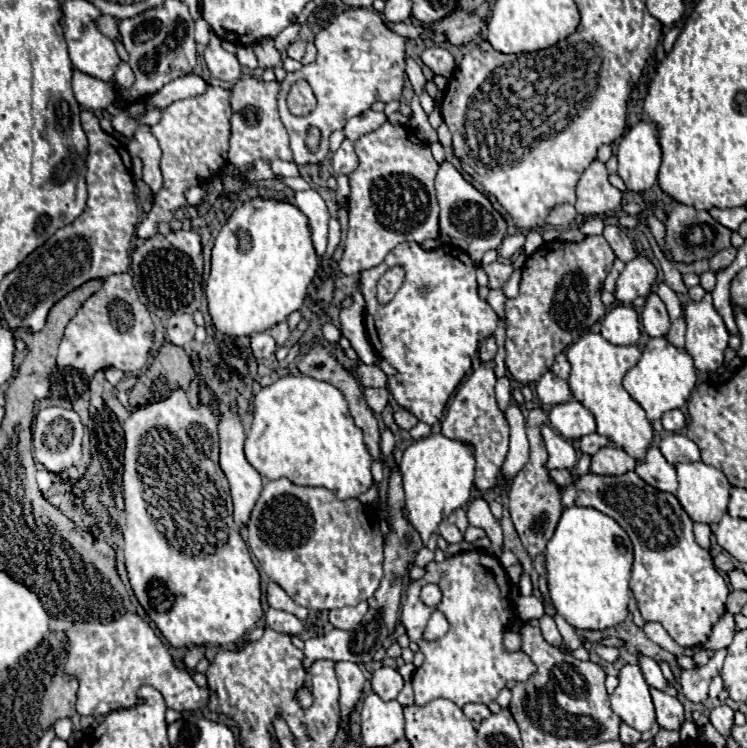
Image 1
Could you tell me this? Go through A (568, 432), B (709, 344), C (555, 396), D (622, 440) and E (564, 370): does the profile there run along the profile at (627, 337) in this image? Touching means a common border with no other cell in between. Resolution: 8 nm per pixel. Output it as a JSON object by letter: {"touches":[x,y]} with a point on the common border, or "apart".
{"A":"apart","B":"apart","C":"apart","D":{"touches":[614,343]},"E":"apart"}

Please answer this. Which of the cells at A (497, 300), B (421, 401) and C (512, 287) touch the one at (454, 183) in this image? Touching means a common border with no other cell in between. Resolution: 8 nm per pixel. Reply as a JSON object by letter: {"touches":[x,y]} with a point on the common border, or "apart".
{"A":"apart","B":{"touches":[471,258]},"C":"apart"}

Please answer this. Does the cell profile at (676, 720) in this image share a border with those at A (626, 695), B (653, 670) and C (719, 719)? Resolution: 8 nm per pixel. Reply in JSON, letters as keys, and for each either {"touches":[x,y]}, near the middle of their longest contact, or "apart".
{"A":{"touches":[653,706]},"B":{"touches":[658,689]},"C":"apart"}

